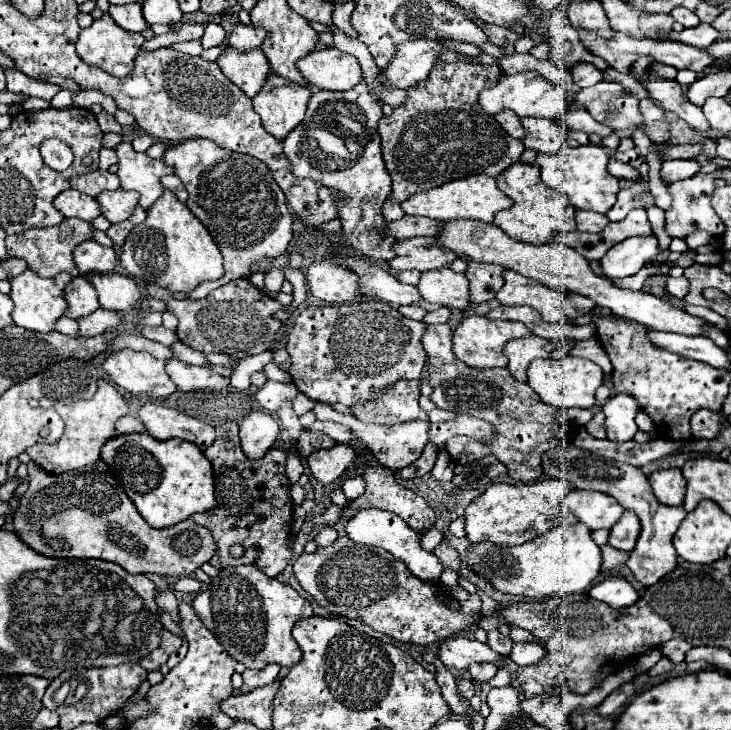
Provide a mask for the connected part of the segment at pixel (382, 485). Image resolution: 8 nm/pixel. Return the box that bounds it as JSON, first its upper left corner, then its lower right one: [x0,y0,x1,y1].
[345,466,436,534]

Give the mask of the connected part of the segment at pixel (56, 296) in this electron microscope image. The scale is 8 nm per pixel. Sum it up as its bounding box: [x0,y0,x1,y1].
[9,268,71,334]

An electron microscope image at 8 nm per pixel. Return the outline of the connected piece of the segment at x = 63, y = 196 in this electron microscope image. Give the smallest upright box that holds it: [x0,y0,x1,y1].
[55,188,101,222]

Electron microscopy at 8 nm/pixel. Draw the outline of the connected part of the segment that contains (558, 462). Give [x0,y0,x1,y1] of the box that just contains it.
[543,444,687,588]

